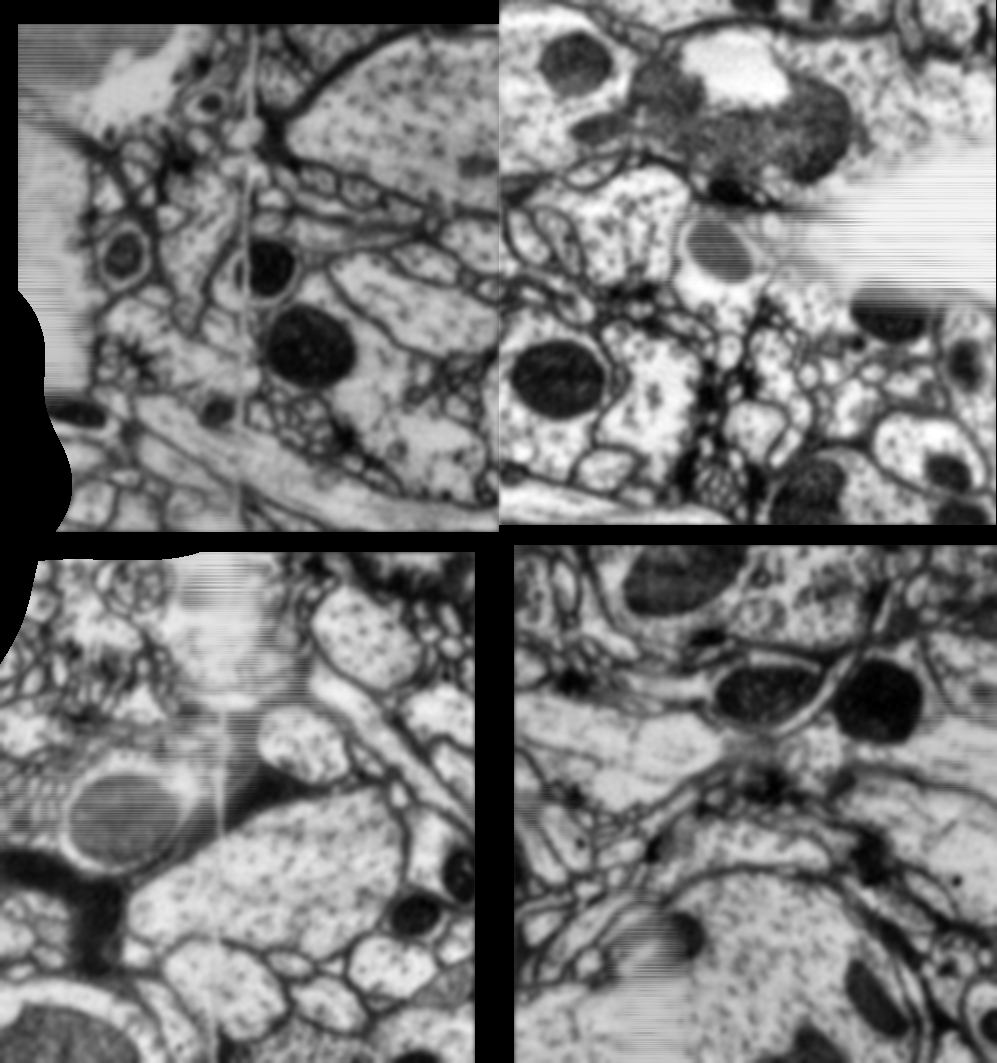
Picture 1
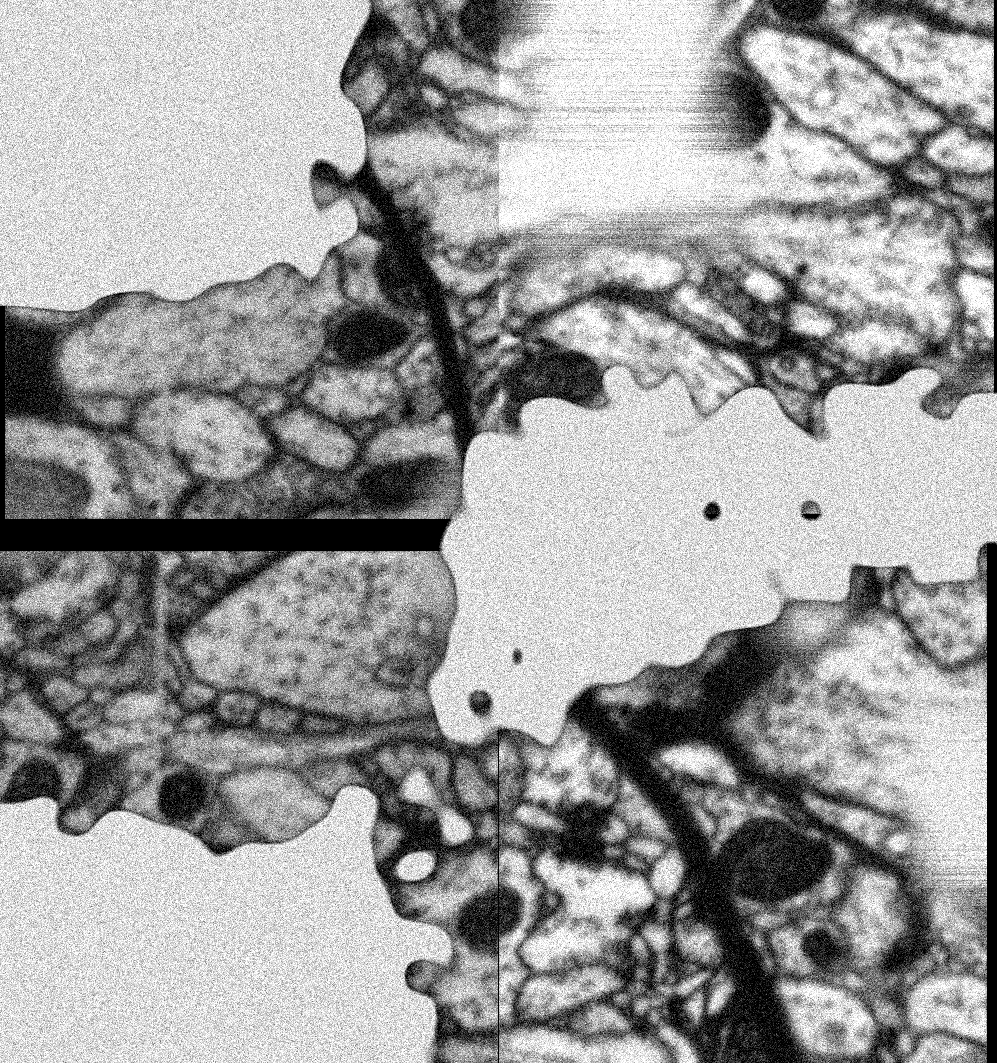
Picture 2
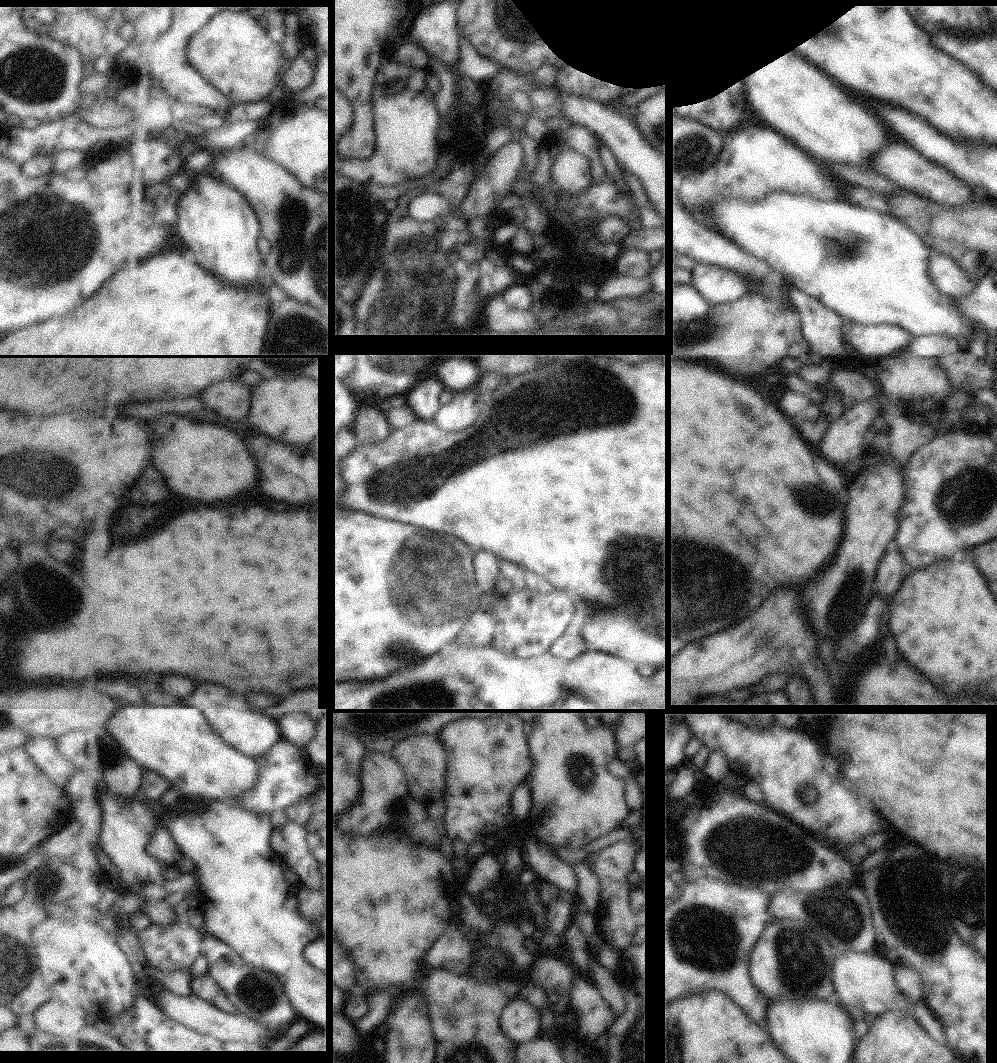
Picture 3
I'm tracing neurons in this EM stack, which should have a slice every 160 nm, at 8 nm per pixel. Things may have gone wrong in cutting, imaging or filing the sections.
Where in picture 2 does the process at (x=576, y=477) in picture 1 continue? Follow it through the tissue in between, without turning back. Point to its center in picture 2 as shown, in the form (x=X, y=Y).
(x=544, y=996)

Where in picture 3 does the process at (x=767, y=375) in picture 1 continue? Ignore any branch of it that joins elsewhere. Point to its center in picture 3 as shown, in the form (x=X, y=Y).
(x=618, y=923)

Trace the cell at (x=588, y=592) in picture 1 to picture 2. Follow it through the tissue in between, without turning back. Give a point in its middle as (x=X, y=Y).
(x=455, y=74)

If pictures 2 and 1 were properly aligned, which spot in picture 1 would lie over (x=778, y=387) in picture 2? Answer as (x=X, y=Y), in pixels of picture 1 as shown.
(x=924, y=973)

